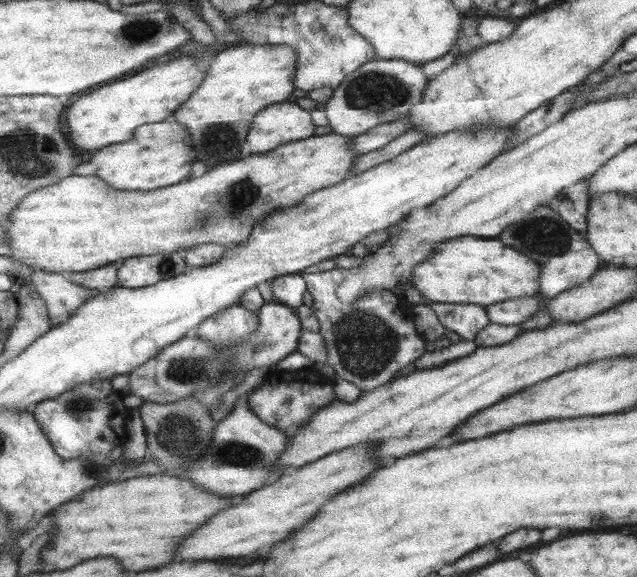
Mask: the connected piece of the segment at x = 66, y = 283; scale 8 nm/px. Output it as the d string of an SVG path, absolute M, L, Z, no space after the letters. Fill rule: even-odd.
M39 267L34 269L34 285L46 299L50 319L58 327L75 318L81 306L101 292L74 283L64 273L52 273Z

